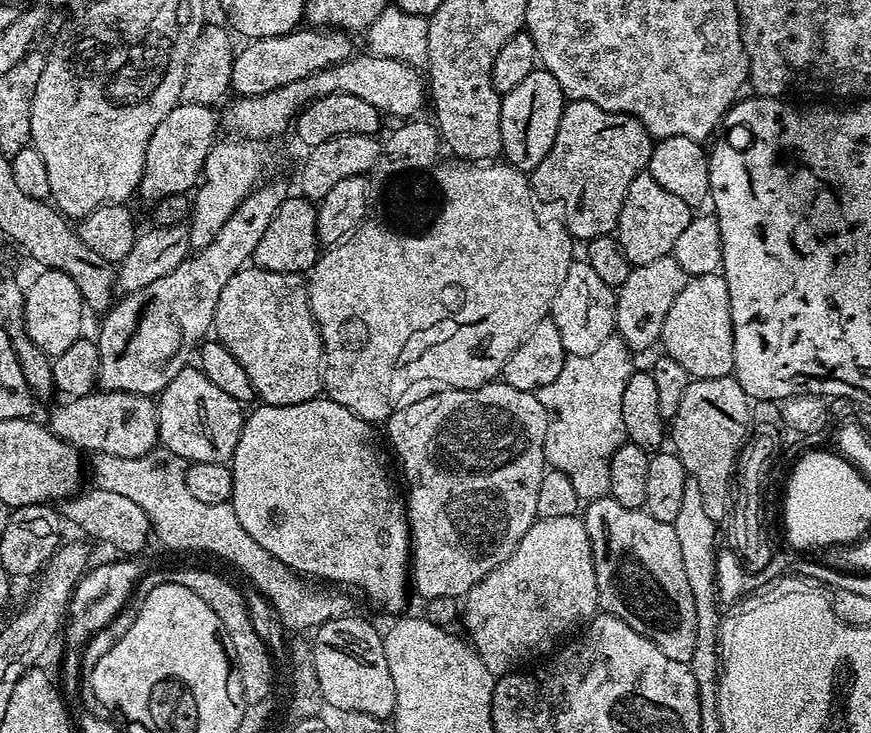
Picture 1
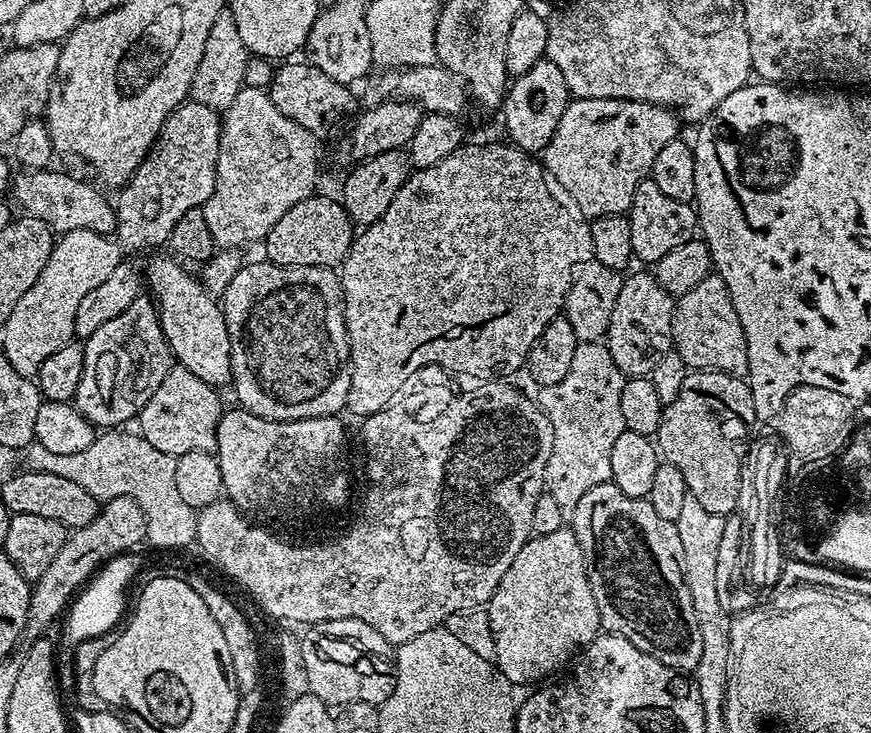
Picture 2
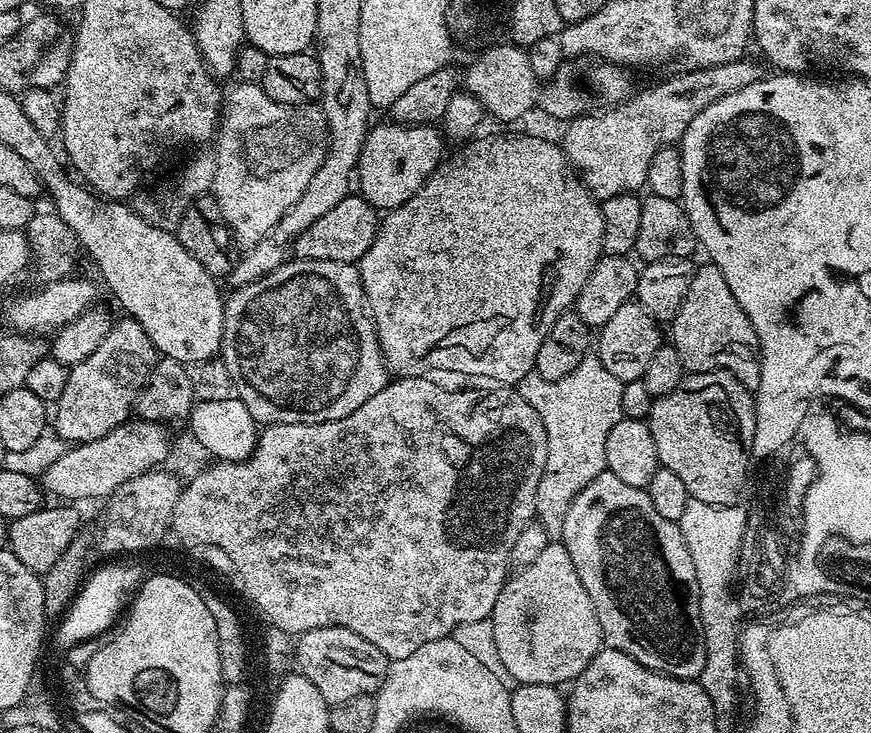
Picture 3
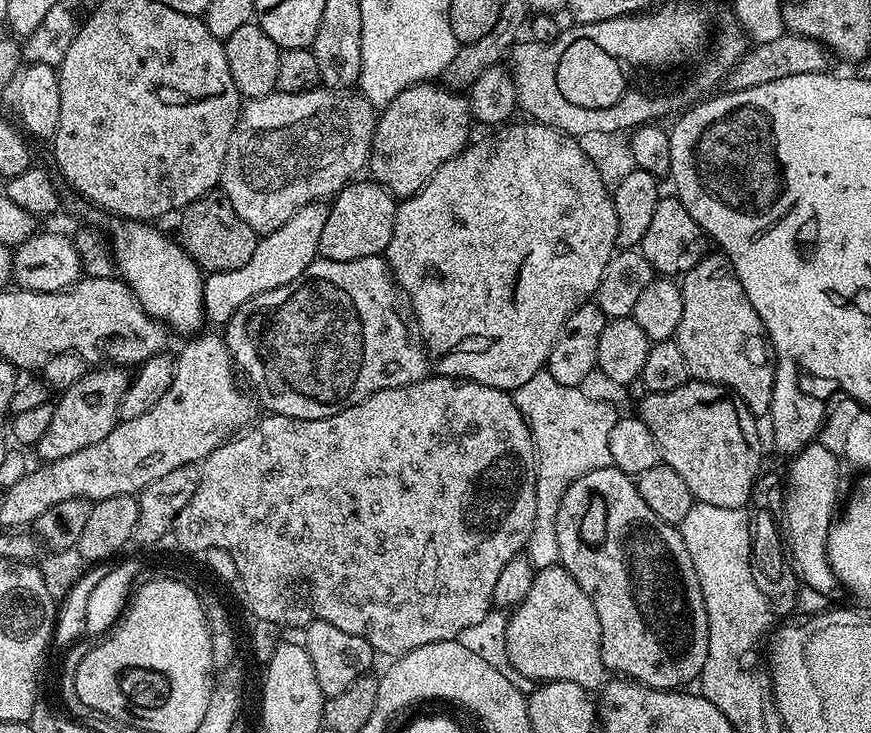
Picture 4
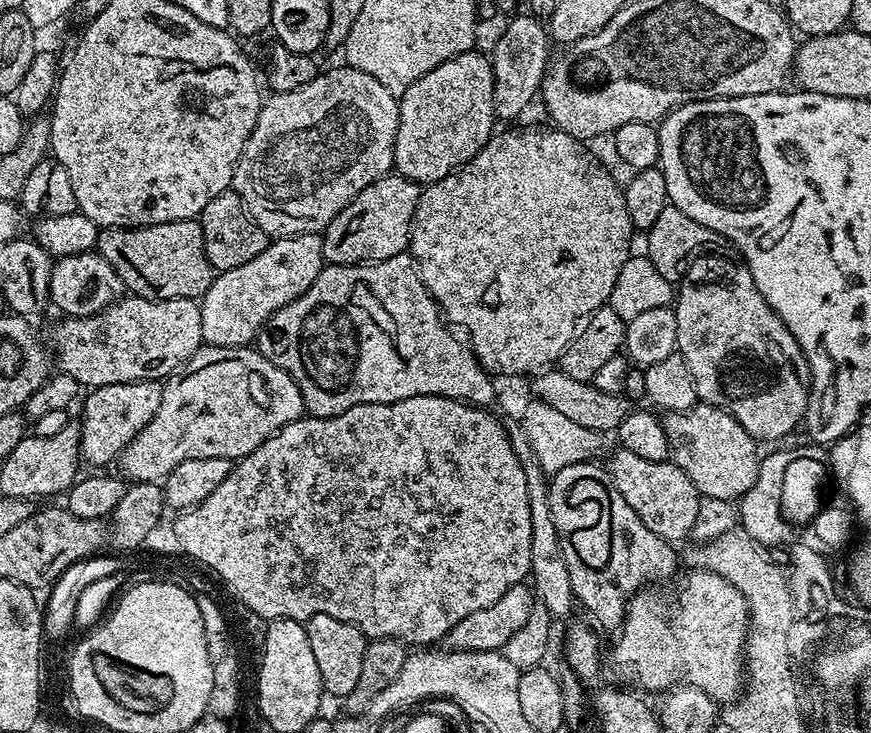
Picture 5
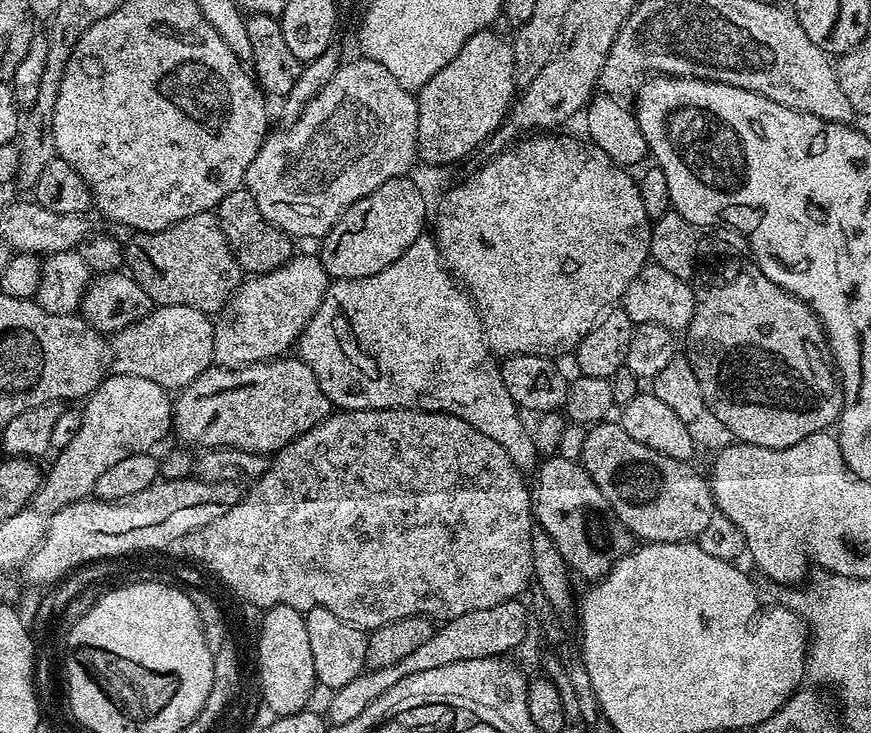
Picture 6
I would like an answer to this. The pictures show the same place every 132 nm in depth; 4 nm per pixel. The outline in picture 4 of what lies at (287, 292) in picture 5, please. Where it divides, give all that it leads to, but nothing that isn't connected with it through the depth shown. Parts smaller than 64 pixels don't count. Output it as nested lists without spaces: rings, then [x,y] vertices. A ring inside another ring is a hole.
[[[324,202],[302,206],[278,230],[261,235],[256,241],[254,254],[250,254],[250,262],[238,270],[222,270],[209,272],[204,278],[204,314],[209,321],[219,326],[227,325],[228,319],[242,305],[250,302],[258,294],[266,294],[266,290],[278,290],[278,286],[286,286],[286,282],[294,282],[310,266],[310,262],[318,259],[322,230],[326,226],[329,205]]]

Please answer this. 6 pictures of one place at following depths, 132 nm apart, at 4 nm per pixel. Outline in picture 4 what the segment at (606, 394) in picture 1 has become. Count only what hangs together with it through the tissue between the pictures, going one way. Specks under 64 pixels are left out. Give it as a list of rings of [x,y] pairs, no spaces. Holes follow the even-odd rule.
[[[541,370],[530,378],[530,382],[522,382],[514,393],[518,410],[528,422],[536,447],[535,522],[526,555],[537,570],[559,563],[557,516],[566,490],[578,478],[590,474],[590,470],[613,467],[610,430],[614,430],[618,412],[606,401],[587,396],[584,390],[580,386],[562,386],[562,382],[550,378],[547,370]]]

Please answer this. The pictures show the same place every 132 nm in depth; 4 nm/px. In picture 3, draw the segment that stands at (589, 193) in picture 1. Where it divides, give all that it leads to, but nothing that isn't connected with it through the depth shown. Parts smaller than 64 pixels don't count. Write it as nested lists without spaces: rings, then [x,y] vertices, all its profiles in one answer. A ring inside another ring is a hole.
[[[741,58],[709,68],[680,70],[677,76],[672,76],[653,88],[644,88],[641,92],[640,89],[633,91],[621,104],[613,104],[611,108],[590,112],[587,116],[578,116],[575,120],[567,121],[565,128],[568,129],[564,132],[562,147],[584,187],[600,200],[623,192],[639,193],[648,182],[650,158],[654,158],[660,148],[679,142],[684,136],[686,126],[690,126],[690,122],[694,122],[694,118],[698,118],[698,114],[702,114],[706,106],[714,106],[718,98],[726,98],[726,94],[734,94],[734,90],[742,90],[742,86],[750,86],[762,78],[759,66],[748,59]]]

